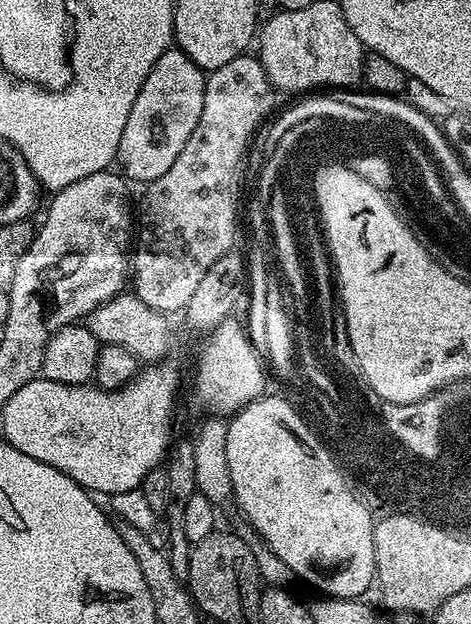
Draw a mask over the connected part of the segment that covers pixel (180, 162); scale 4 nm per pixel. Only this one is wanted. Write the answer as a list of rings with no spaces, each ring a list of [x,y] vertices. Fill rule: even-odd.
[[[244,54],[225,62],[217,70],[206,73],[205,102],[201,106],[201,118],[185,142],[185,150],[177,154],[177,162],[161,174],[161,178],[150,181],[143,192],[143,201],[137,204],[137,239],[133,244],[130,257],[130,271],[135,276],[133,295],[141,298],[145,306],[164,314],[172,314],[186,309],[193,290],[201,286],[201,278],[226,252],[235,245],[235,227],[241,224],[241,204],[239,195],[243,192],[243,179],[249,174],[248,152],[253,147],[251,139],[255,131],[264,127],[265,121],[272,115],[276,89],[272,88],[265,72],[265,66],[258,55]]]

